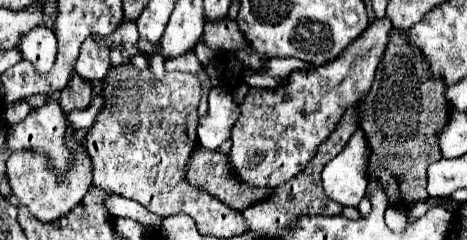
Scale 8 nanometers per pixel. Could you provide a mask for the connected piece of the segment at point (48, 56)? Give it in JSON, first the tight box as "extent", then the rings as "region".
{"extent":[16,27,58,73],"region":[[[34,27],[20,37],[16,51],[22,55],[22,61],[32,63],[38,73],[48,73],[58,53],[58,39],[52,29]]]}

